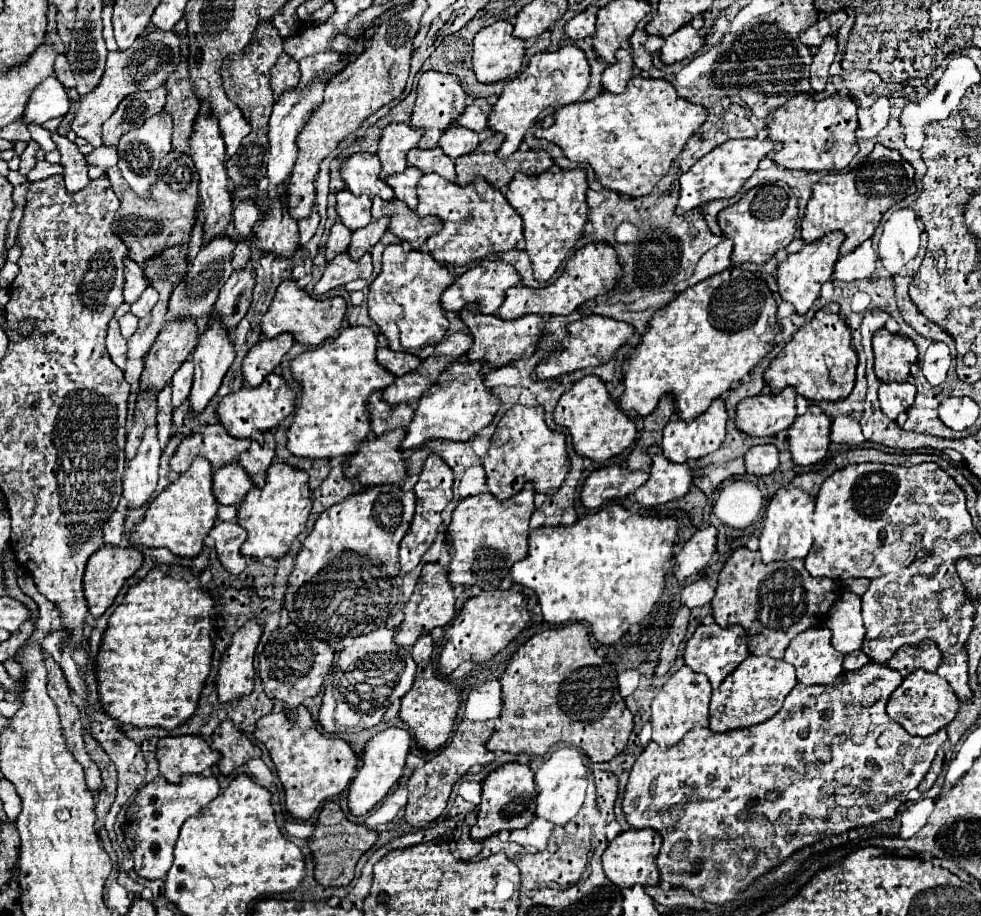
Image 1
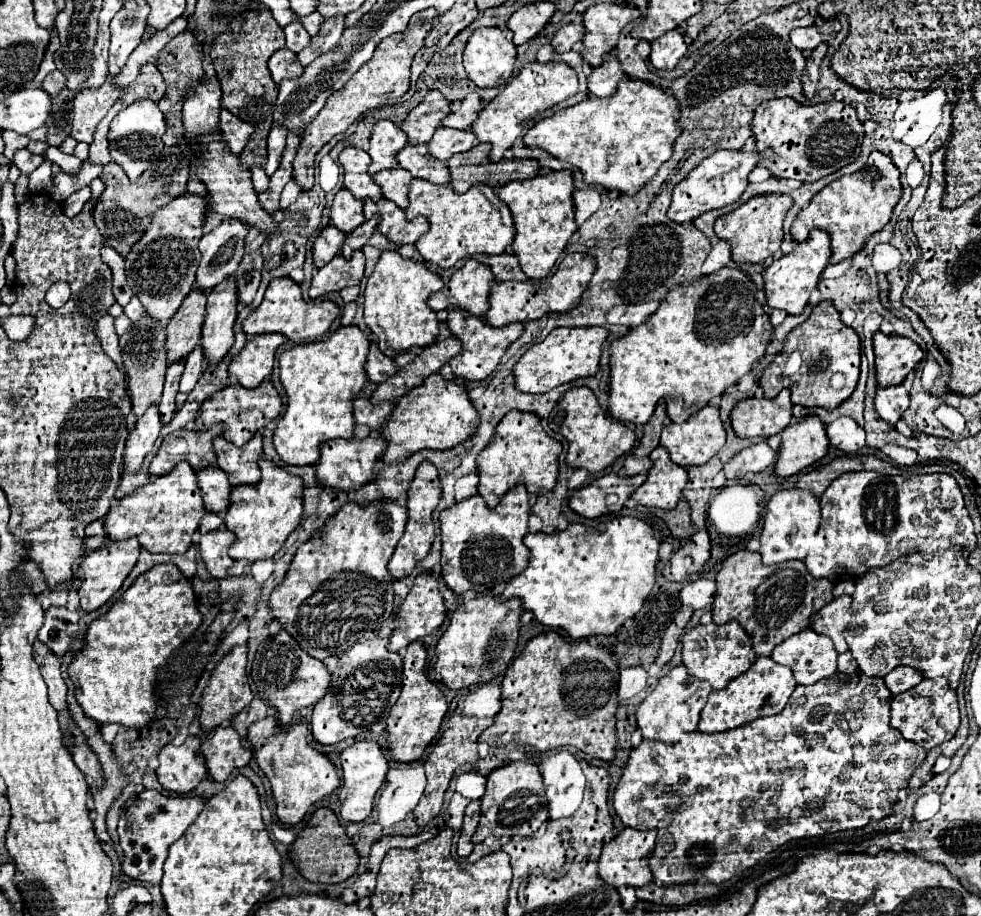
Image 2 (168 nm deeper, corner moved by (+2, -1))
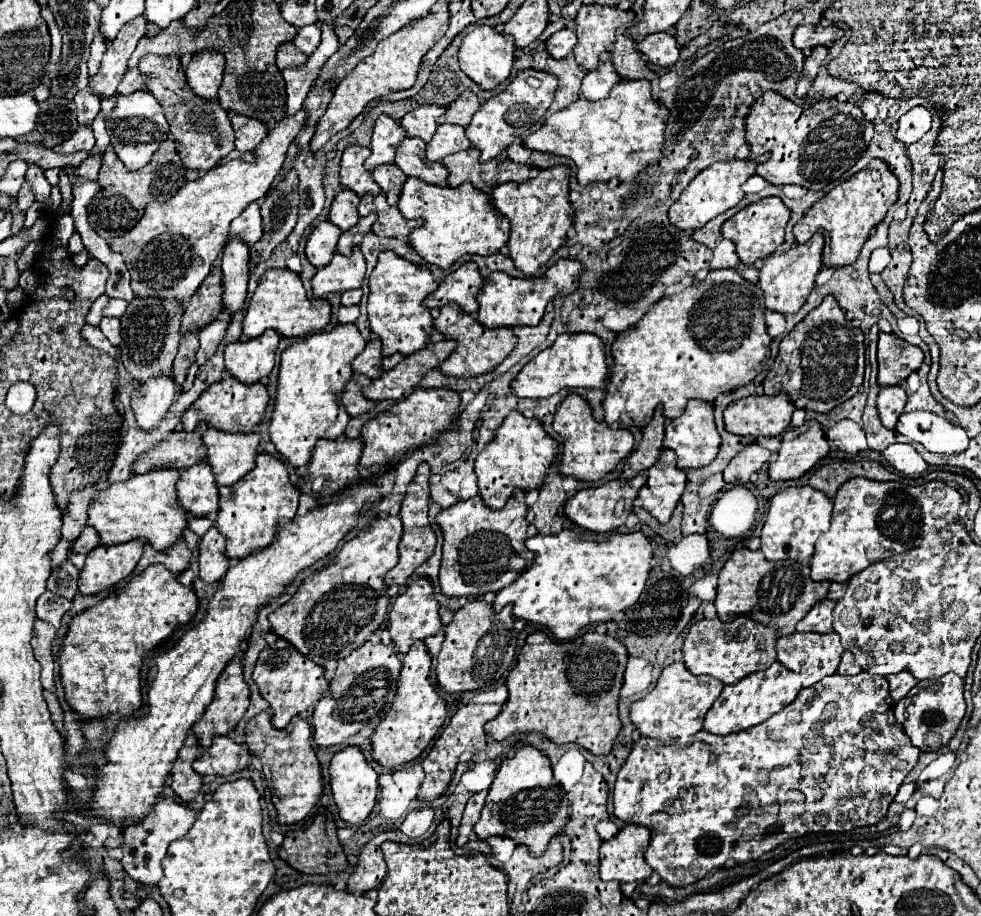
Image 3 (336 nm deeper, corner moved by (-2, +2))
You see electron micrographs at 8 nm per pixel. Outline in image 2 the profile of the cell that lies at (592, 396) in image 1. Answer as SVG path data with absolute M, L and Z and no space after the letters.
M572 387L550 413L550 429L560 433L568 441L566 463L572 467L582 467L588 473L598 473L612 465L612 461L634 447L636 435L624 423L610 417L600 405L596 395L588 387Z

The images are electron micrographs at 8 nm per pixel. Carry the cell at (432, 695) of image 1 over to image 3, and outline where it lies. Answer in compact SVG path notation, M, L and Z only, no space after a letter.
M414 642L408 654L402 656L402 670L398 676L398 690L392 702L392 708L376 726L372 742L372 758L384 768L398 768L406 762L416 760L428 744L438 736L446 720L446 702L436 694L430 684L430 656L424 642Z

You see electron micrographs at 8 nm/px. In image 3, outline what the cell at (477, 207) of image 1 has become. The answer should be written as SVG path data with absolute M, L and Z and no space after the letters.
M408 178L398 200L398 210L408 220L424 220L420 228L414 228L410 232L410 246L428 264L436 264L442 270L450 268L464 254L496 254L508 242L510 222L496 210L492 198L474 188L470 182L450 188L426 184L420 178Z

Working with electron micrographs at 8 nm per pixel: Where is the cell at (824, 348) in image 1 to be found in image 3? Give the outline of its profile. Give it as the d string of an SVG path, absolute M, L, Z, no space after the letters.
M834 296L814 308L800 320L790 334L780 342L780 352L766 374L762 386L766 396L784 392L796 408L830 412L838 404L852 398L864 380L864 334L860 328L848 324L842 308Z

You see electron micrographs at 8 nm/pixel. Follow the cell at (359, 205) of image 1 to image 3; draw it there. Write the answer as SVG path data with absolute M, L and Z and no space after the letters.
M352 190L338 192L336 198L332 200L328 220L332 220L340 230L350 230L360 218L358 216L358 202L360 202L360 196L354 194Z

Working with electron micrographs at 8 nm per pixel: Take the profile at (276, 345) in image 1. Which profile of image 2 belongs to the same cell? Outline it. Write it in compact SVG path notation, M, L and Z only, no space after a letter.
M280 333L256 335L246 343L246 347L232 359L228 371L238 379L242 387L258 387L266 377L270 377L274 367L276 349L286 343Z

